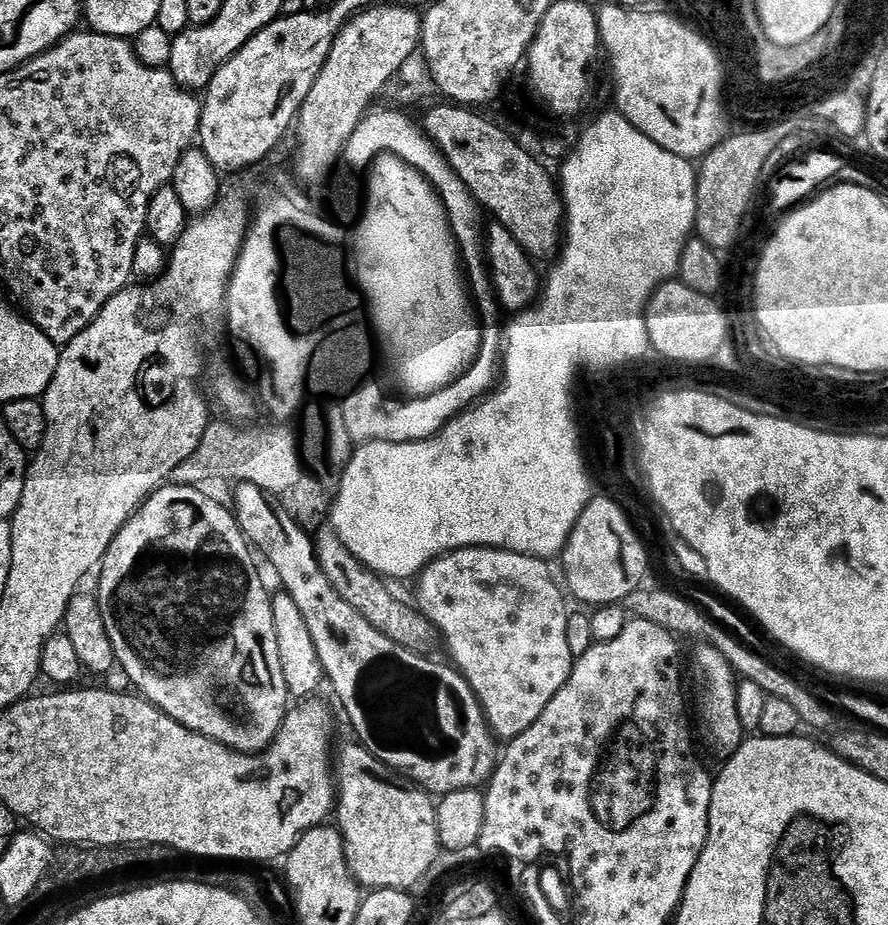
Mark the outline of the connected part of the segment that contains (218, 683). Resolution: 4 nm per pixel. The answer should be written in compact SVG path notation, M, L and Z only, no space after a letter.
M168 482L163 488L156 489L126 521L119 534L110 542L98 569L98 577L100 576L98 597L102 618L105 619L106 631L116 651L116 663L126 670L126 674L130 674L139 695L153 700L156 707L161 708L167 716L174 718L182 726L216 740L219 744L225 744L236 752L253 754L264 752L272 745L280 732L280 727L284 724L285 716L290 711L290 703L288 704L290 691L283 673L281 651L274 624L273 593L268 592L267 586L264 585L264 576L260 573L255 559L257 560L257 557L254 555L252 545L244 537L244 531L240 529L239 522L229 509L227 512L214 497L207 496L199 487Z

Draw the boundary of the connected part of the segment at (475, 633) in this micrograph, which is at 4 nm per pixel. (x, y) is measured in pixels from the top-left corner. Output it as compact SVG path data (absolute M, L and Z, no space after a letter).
M464 548L451 552L434 561L418 576L420 589L416 592L416 600L414 599L415 607L424 613L426 619L434 622L436 628L440 629L441 635L446 639L447 644L449 642L452 654L456 658L456 661L454 661L455 667L460 670L469 668L470 671L476 672L477 678L480 679L480 684L478 683L480 707L484 709L484 715L490 725L491 731L499 739L501 736L501 741L504 742L523 734L540 717L542 710L546 710L546 706L555 698L558 690L562 690L562 686L572 676L574 657L571 654L570 638L567 637L570 609L568 609L567 602L564 601L564 596L566 597L565 589L561 585L561 589L556 585L556 580L552 577L552 572L547 566L549 565L543 559L526 556L522 553L514 553L510 549Z

